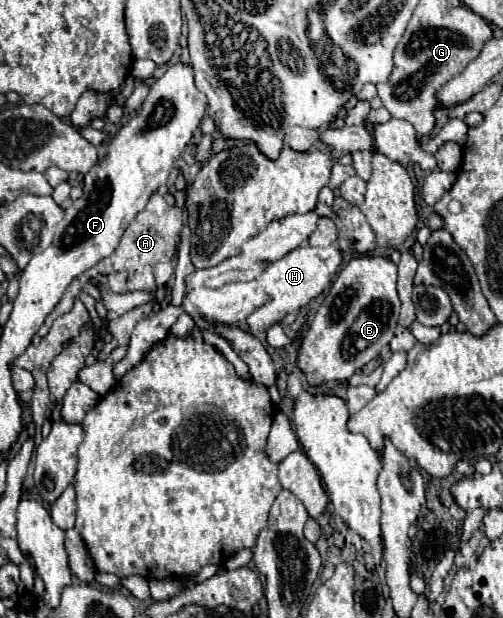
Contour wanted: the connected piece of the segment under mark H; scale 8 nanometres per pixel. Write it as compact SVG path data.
M331 245L328 247L301 246L289 252L289 256L283 256L281 260L269 264L269 268L257 278L257 282L273 300L247 318L251 332L267 330L269 326L281 322L289 312L295 312L297 308L305 308L313 298L323 294L323 290L333 282L341 263L340 250Z

